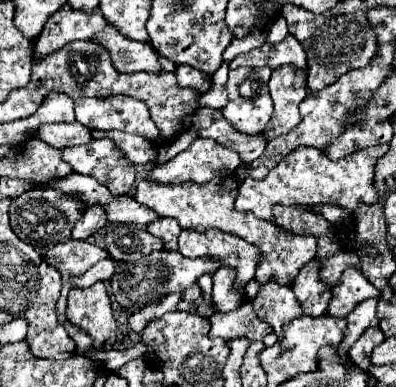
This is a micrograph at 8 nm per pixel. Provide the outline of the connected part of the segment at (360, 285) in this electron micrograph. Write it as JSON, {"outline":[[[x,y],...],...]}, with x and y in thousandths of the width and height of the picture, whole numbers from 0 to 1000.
{"outline":[[[879,695],[879,705],[869,705],[869,736],[848,736],[848,747],[838,747],[828,814],[874,824],[879,809],[929,767],[955,773],[960,757],[949,757],[949,742],[909,700]]]}

